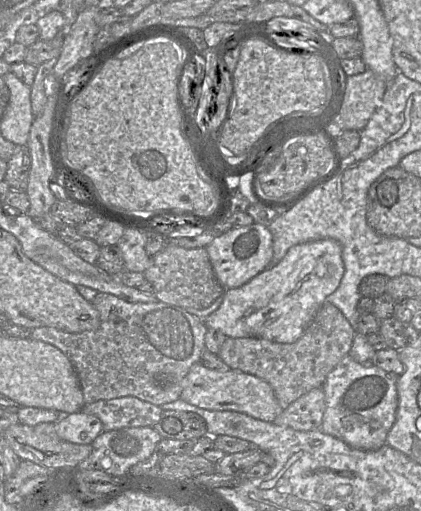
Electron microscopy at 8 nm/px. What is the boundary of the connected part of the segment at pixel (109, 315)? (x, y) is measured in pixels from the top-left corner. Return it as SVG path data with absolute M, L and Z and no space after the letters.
M98 292L91 301L99 312L100 324L94 330L71 333L54 327L31 329L30 338L50 343L60 349L72 363L81 383L85 404L133 396L161 406L181 398L183 380L191 366L200 361L205 349L207 326L204 320L187 309L164 303L130 302L110 293Z

